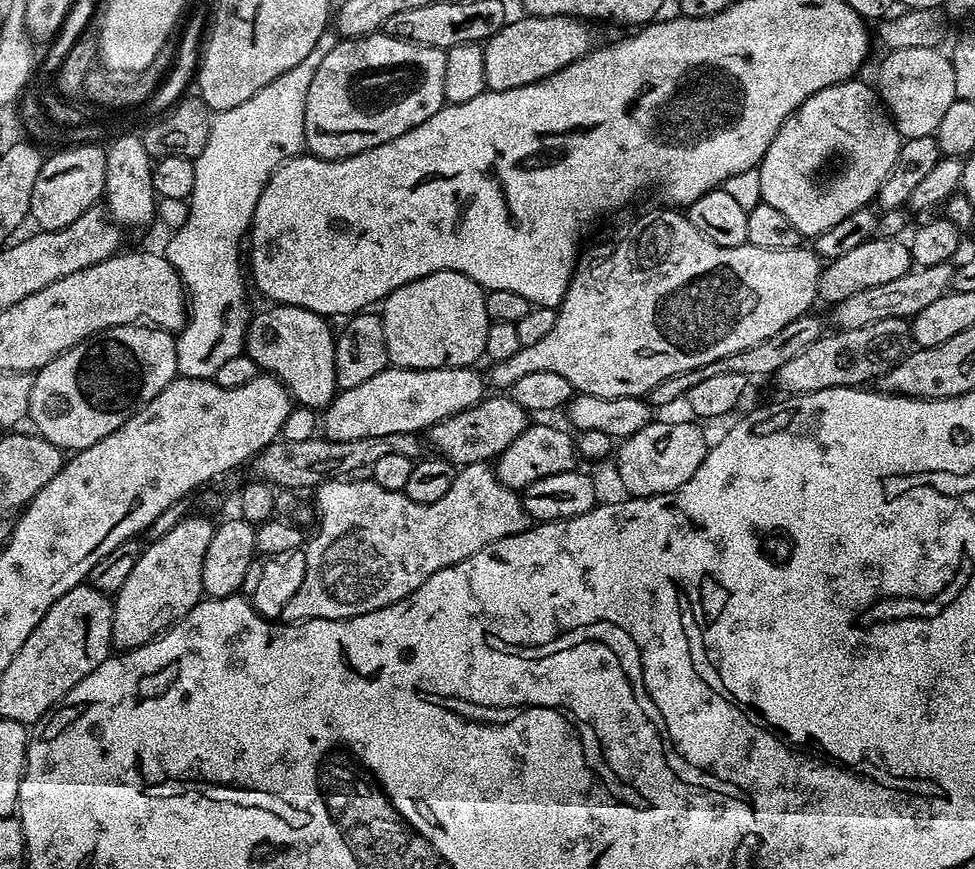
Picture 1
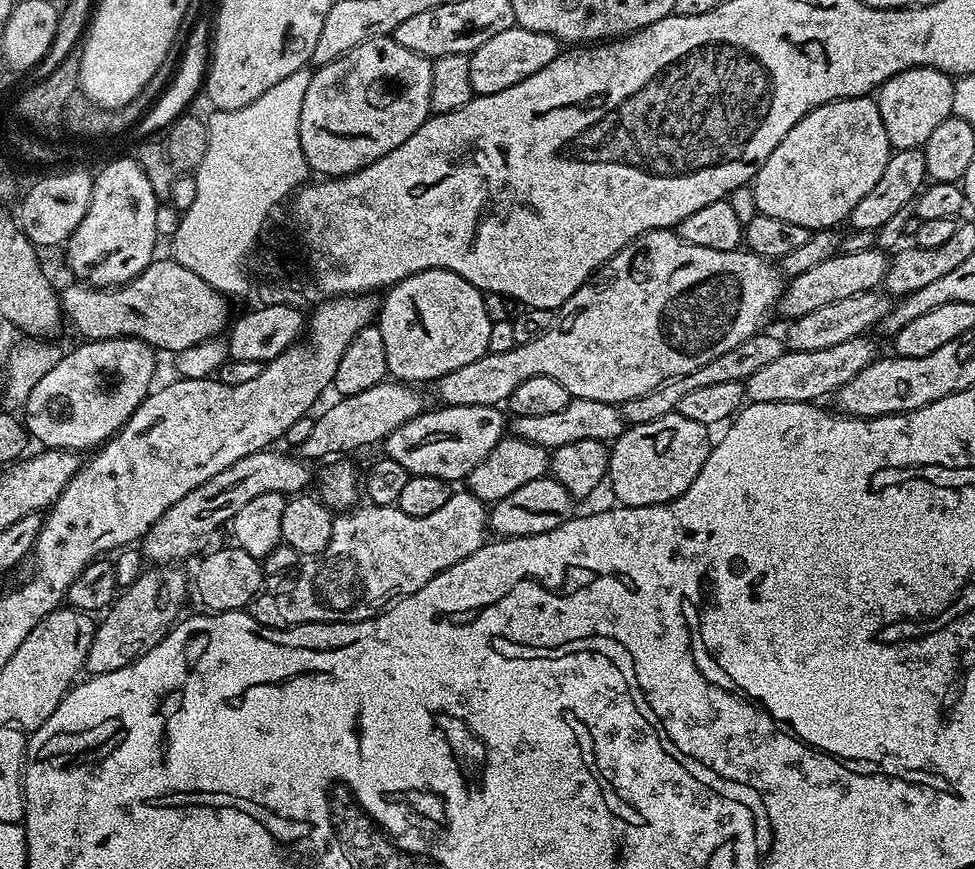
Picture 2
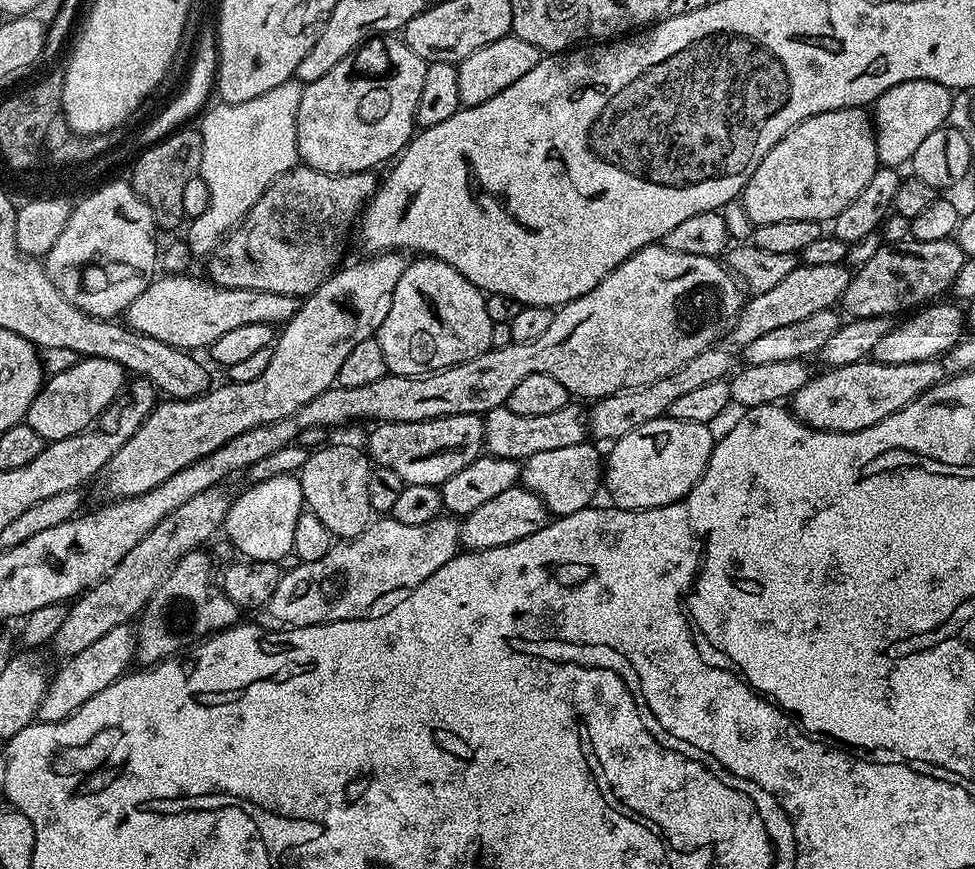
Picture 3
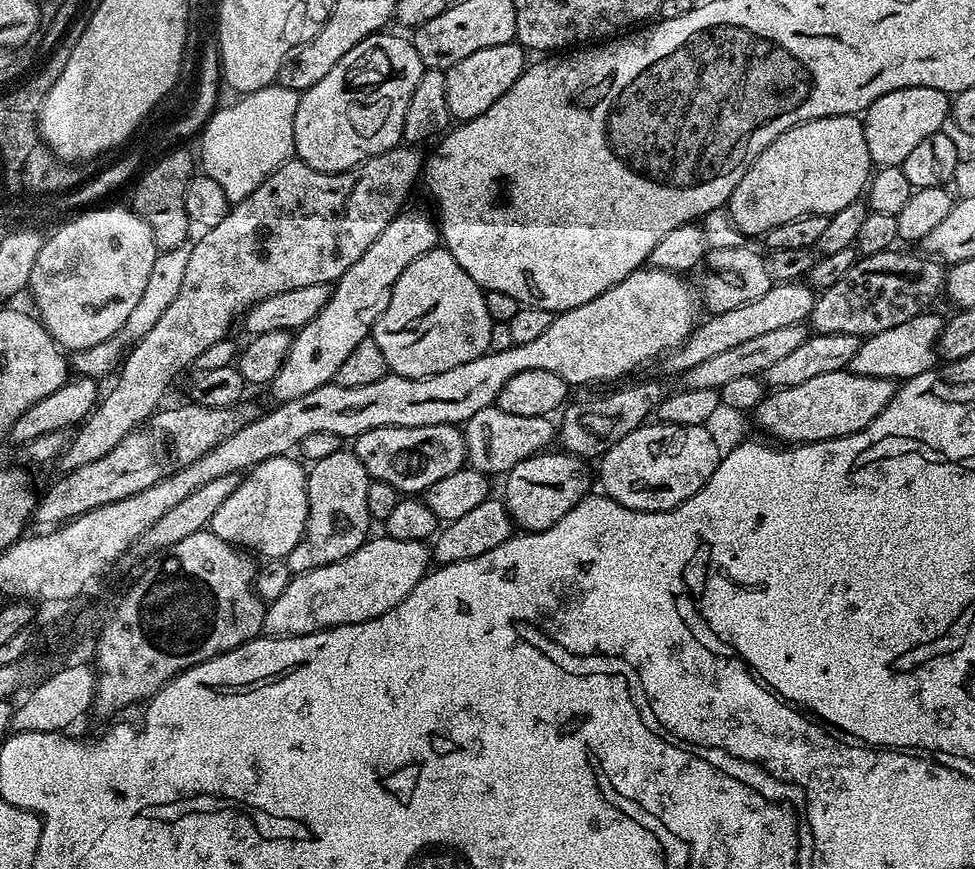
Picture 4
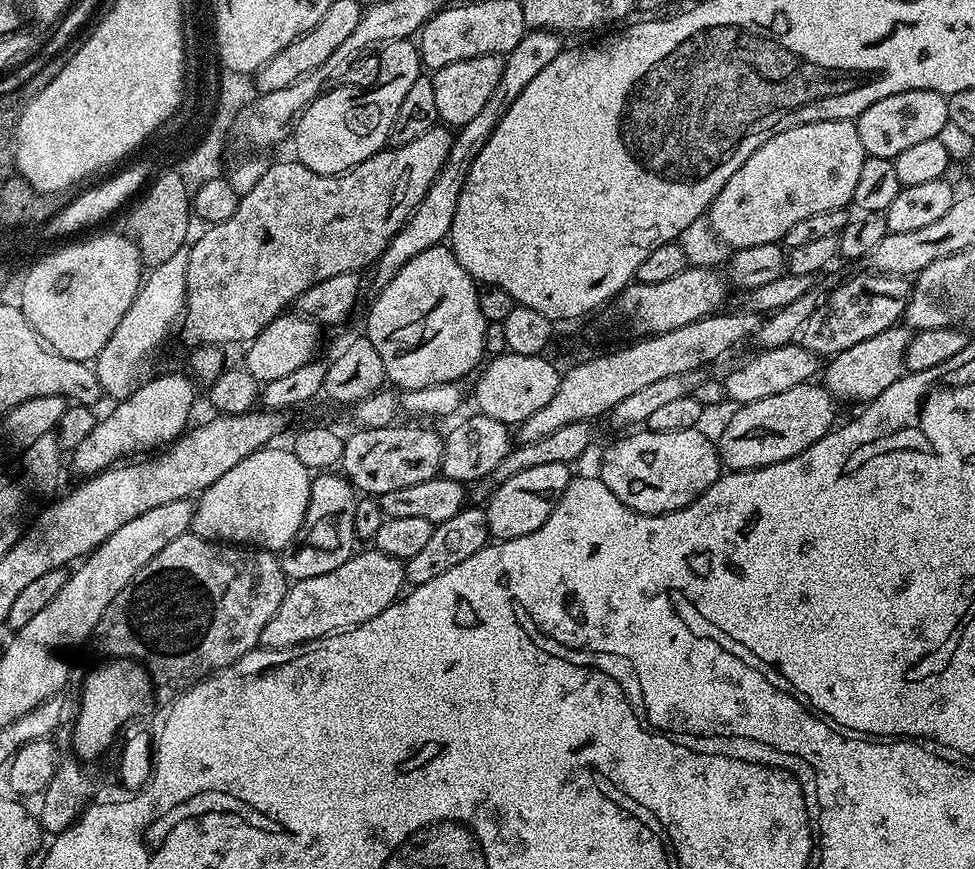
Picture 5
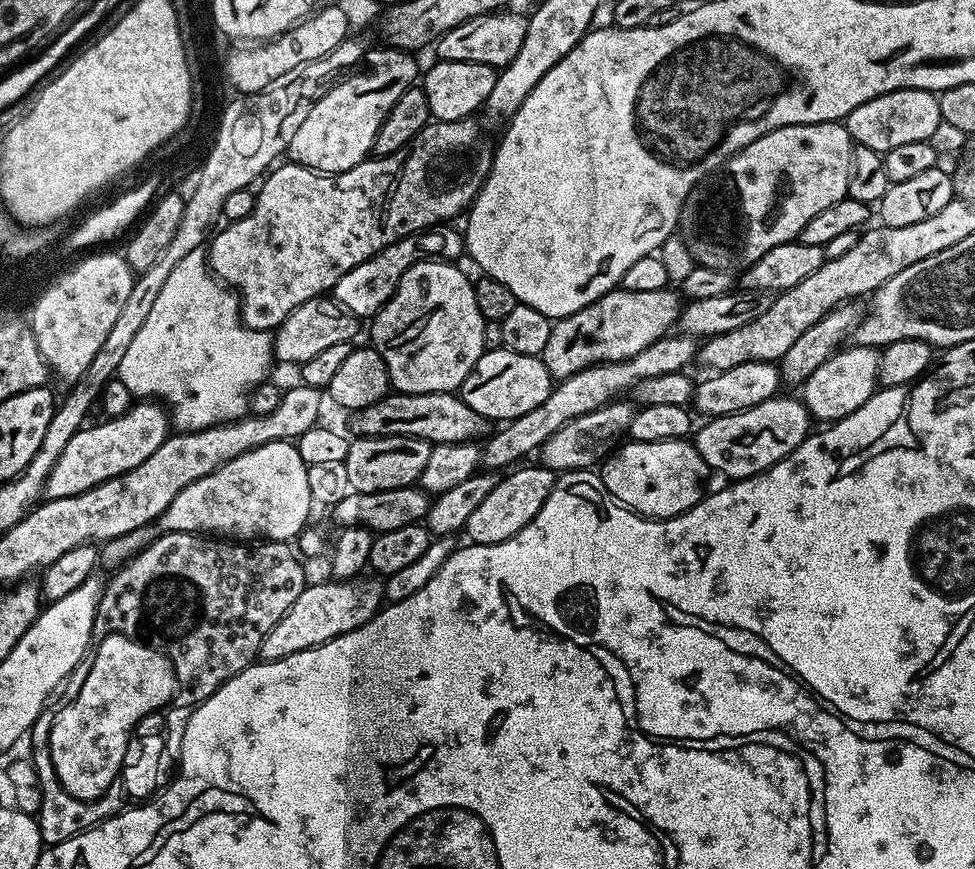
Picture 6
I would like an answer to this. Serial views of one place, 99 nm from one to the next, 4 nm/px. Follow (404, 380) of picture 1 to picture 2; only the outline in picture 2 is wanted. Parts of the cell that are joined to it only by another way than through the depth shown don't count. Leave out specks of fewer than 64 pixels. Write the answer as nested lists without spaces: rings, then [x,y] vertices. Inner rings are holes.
[[[385,382],[370,386],[370,390],[362,390],[362,394],[339,397],[333,408],[315,417],[314,430],[310,430],[306,442],[298,446],[300,459],[324,462],[329,458],[343,457],[343,452],[356,452],[367,444],[379,445],[391,432],[398,430],[398,426],[425,411],[426,404],[416,388],[419,387],[408,382]]]

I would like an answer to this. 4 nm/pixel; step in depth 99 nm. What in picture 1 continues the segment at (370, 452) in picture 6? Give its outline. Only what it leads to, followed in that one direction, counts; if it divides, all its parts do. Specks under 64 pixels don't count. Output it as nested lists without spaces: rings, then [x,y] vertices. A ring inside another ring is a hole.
[[[492,394],[472,408],[459,412],[457,416],[446,418],[434,427],[427,429],[426,440],[432,443],[433,453],[439,454],[453,466],[482,464],[495,461],[497,456],[526,430],[530,423],[529,413],[514,402],[511,395]],[[496,395],[496,396],[492,396]],[[492,396],[492,397],[491,397]]]

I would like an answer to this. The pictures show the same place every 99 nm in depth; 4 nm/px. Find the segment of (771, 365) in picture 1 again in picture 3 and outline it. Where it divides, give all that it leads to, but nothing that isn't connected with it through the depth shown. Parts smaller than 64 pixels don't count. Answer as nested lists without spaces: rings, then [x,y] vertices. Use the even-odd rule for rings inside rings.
[[[713,346],[706,349],[702,354],[698,354],[698,358],[690,358],[686,366],[674,370],[674,374],[666,374],[666,378],[658,378],[658,382],[650,382],[646,386],[637,388],[623,388],[621,392],[601,396],[599,400],[591,401],[586,412],[591,439],[596,442],[621,440],[623,436],[630,434],[630,430],[638,430],[638,426],[646,426],[646,422],[667,417],[672,403],[679,397],[685,396],[687,392],[709,382],[728,380],[737,371],[738,352],[735,347],[724,347]]]

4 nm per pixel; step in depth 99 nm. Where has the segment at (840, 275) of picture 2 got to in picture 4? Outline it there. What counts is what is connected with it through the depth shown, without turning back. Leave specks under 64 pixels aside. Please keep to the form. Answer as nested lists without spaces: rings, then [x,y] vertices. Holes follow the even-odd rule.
[[[799,280],[773,283],[772,288],[766,290],[766,294],[762,294],[762,298],[754,298],[754,302],[738,306],[738,310],[726,310],[701,319],[687,340],[663,357],[662,365],[664,364],[668,372],[683,374],[711,357],[722,354],[733,346],[739,346],[741,342],[747,342],[749,338],[759,338],[761,334],[766,334],[769,330],[778,330],[782,326],[804,324],[812,315],[816,298],[817,293],[807,283]]]

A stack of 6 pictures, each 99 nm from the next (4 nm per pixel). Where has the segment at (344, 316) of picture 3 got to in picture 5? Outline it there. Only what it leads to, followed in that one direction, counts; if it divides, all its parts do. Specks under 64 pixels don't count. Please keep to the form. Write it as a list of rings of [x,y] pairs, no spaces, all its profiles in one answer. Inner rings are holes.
[[[528,30],[525,31],[522,42],[518,42],[518,46],[514,46],[514,50],[508,53],[504,61],[502,78],[494,94],[490,94],[490,102],[486,102],[486,106],[482,106],[481,113],[471,122],[466,122],[464,127],[455,133],[452,149],[446,158],[443,170],[436,175],[420,205],[415,208],[410,219],[401,226],[398,234],[381,254],[374,268],[377,285],[388,284],[390,278],[394,278],[394,274],[398,274],[398,270],[402,270],[402,266],[406,266],[406,262],[414,258],[414,254],[422,254],[422,250],[430,250],[435,244],[445,243],[449,239],[454,214],[458,210],[458,198],[462,194],[464,183],[468,181],[468,171],[474,158],[482,150],[482,146],[486,146],[490,134],[494,134],[498,122],[502,122],[506,110],[514,106],[518,94],[522,94],[522,90],[526,90],[526,86],[530,86],[530,82],[534,82],[534,78],[538,78],[538,74],[542,74],[542,70],[546,70],[546,66],[550,66],[554,58],[558,58],[562,50],[559,38],[561,39],[552,30]]]

